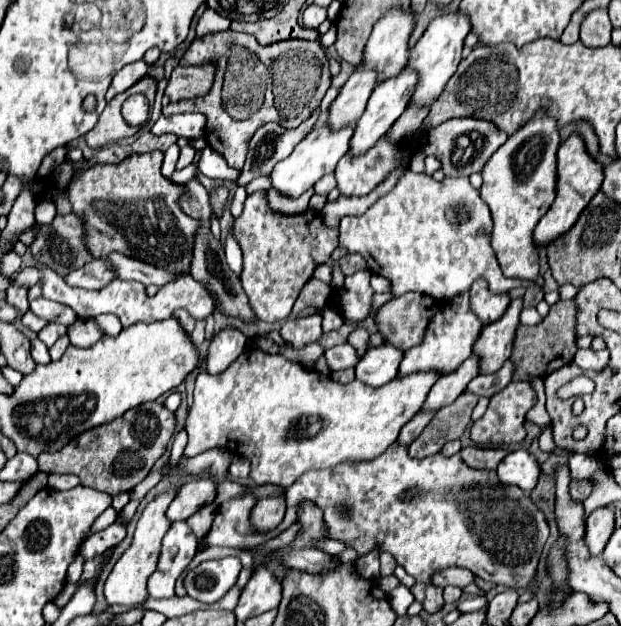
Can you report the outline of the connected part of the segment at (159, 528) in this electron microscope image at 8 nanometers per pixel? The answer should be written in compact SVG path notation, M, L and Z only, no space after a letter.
M169 487L165 493L155 497L143 509L143 513L141 513L141 517L137 521L137 529L135 529L131 547L115 563L111 575L109 575L107 583L105 583L105 597L107 597L109 605L135 605L135 607L141 607L145 603L145 599L149 597L147 581L153 575L153 569L157 569L159 551L161 551L161 539L165 537L165 533L171 527L171 521L167 519L165 511L167 511L169 503L175 499L177 491L179 491L179 487Z

